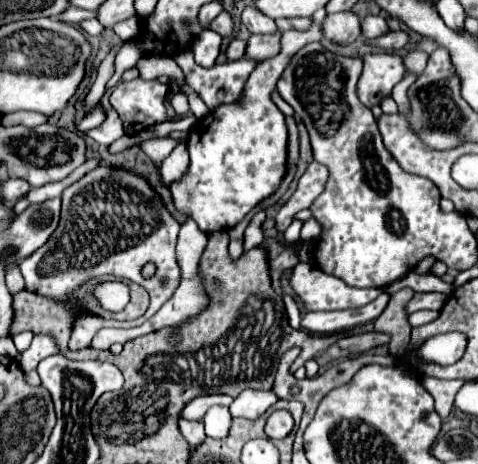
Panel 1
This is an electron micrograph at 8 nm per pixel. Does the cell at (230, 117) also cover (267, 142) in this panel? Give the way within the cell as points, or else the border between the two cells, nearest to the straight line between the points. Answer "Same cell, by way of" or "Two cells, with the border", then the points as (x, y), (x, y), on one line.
Same cell, by way of (245, 122)

